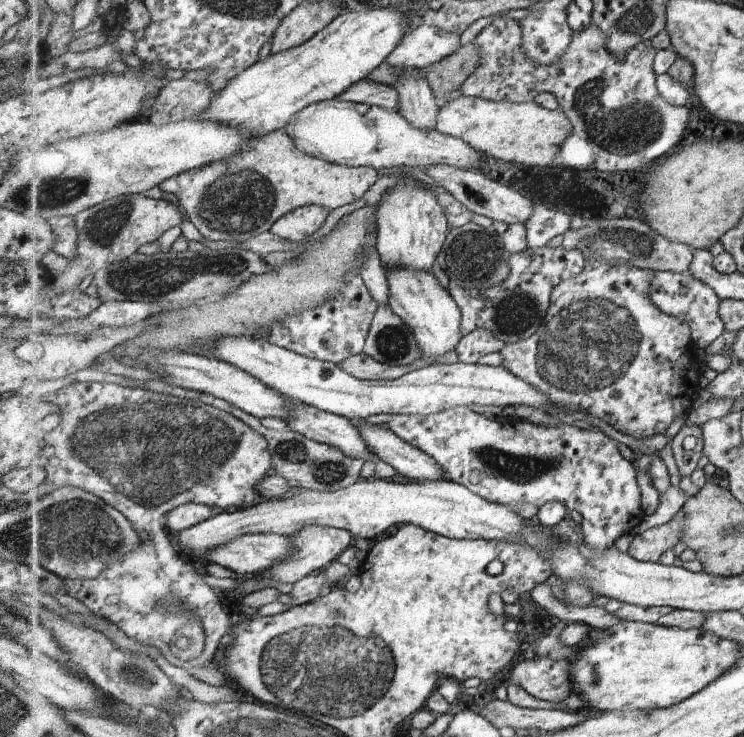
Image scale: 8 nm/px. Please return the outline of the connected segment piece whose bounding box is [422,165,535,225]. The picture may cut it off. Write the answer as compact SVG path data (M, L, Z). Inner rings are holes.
M428 165L422 170L426 171L430 178L473 213L485 215L493 220L506 222L508 225L527 224L529 218L534 215L535 204L529 198L525 198L523 194L519 194L517 190L513 190L507 184L501 184L497 180L487 178L481 172L467 171L453 165Z

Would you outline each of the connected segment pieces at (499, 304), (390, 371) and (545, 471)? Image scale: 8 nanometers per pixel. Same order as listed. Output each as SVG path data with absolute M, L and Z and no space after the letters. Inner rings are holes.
M546 245L541 248L525 248L521 252L511 253L509 258L509 276L504 282L499 282L491 288L481 288L481 290L467 290L457 284L450 283L449 290L453 300L457 301L462 310L461 332L464 335L476 330L476 328L487 328L489 332L495 332L501 340L507 342L521 340L533 336L537 329L543 324L545 314L551 306L553 288L563 280L569 280L573 276L578 276L585 270L586 259L583 250L567 250L567 248L551 248Z
M364 352L347 358L340 365L351 376L374 381L395 380L411 372L409 365L393 366L393 364L385 364L375 360L372 356L367 356Z
M467 406L451 408L431 416L396 415L384 426L435 458L435 462L445 472L445 479L467 486L485 500L511 506L534 504L537 507L551 500L563 502L581 523L580 539L593 550L603 552L613 548L617 538L632 533L633 528L645 518L635 464L619 452L619 442L605 436L595 427L575 422L563 426L539 426L513 416L490 419Z

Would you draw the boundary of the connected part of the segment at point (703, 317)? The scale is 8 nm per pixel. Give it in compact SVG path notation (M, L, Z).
M659 271L651 282L651 302L661 308L665 314L675 318L689 320L693 328L693 340L698 347L706 349L711 346L725 332L723 318L719 316L721 298L717 292L701 280L689 273L675 273L673 271Z

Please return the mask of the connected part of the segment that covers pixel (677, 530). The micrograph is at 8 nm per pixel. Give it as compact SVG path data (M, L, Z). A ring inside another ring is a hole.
M681 508L677 516L663 526L653 527L632 540L627 552L639 561L660 562L665 552L677 546L685 534L685 510Z

